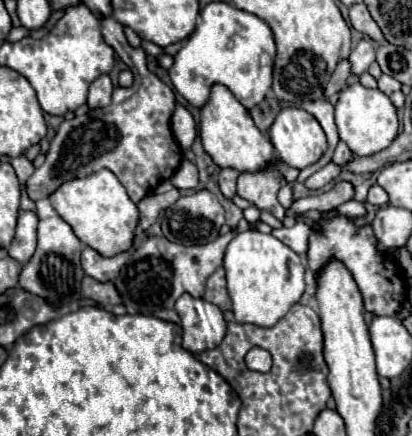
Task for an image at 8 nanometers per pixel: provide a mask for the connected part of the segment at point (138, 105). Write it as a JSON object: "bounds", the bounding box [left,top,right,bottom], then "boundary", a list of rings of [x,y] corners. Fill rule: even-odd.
{"bounds":[26,18,182,204],"boundary":[[[100,18],[100,22],[104,40],[136,74],[134,84],[128,90],[114,90],[112,106],[90,110],[84,116],[76,116],[60,124],[46,152],[44,166],[40,166],[26,182],[26,192],[32,200],[50,198],[64,182],[70,182],[72,178],[86,178],[102,168],[108,168],[126,188],[130,200],[138,204],[140,198],[148,196],[158,184],[168,180],[182,160],[182,148],[170,128],[176,108],[174,92],[148,70],[146,52],[128,44],[122,26],[114,18]]]}

